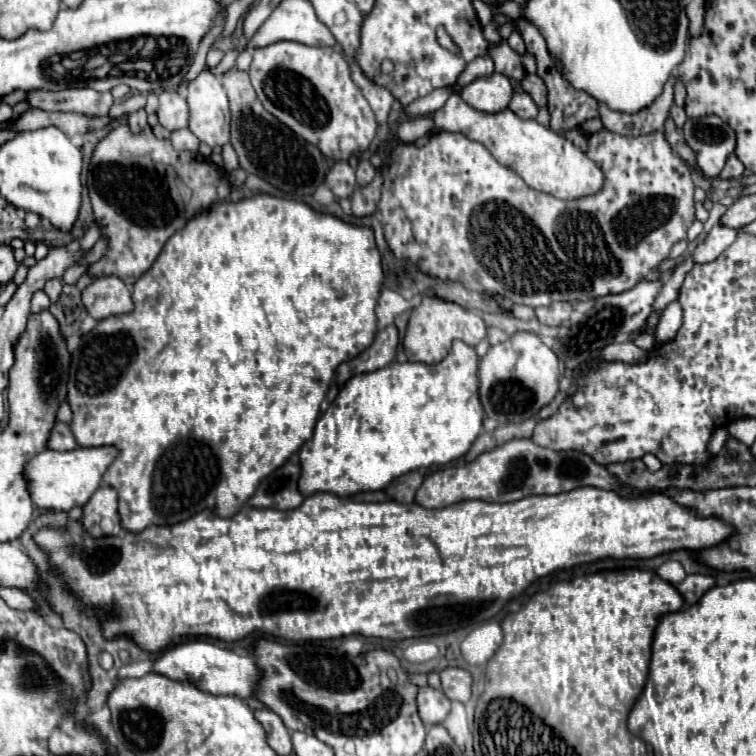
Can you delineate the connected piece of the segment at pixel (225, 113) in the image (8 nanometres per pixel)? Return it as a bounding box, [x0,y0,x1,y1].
[188,74,230,146]

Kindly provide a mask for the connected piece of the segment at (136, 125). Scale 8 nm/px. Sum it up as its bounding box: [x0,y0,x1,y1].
[127,108,148,134]

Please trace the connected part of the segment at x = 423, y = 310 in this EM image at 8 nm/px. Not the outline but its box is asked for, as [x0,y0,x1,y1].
[404,296,486,364]

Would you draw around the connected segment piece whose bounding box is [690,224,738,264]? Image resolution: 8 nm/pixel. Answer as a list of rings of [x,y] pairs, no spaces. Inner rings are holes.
[[[716,224],[710,234],[706,236],[704,242],[700,242],[694,252],[690,254],[692,262],[694,264],[706,264],[706,262],[714,262],[736,238],[738,230],[732,230],[732,228],[726,228],[726,226],[720,226]]]

